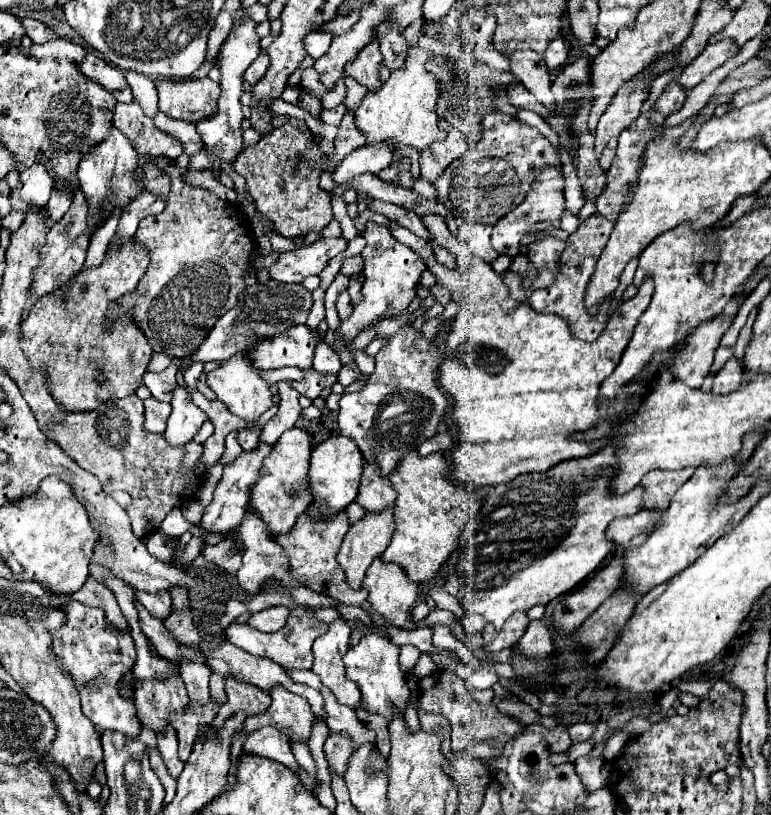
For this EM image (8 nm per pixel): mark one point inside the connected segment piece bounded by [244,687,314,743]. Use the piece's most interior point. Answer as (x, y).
(291, 715)

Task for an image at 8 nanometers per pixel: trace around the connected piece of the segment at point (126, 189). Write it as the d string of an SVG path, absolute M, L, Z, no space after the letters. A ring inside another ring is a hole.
M112 129L108 141L104 141L104 145L96 145L96 149L92 149L92 153L88 153L84 161L80 161L78 179L80 179L80 189L84 191L84 197L88 201L90 237L106 223L106 219L114 213L114 209L124 209L144 191L144 185L136 177L136 169L138 169L138 155L118 129ZM108 203L112 207L110 213L104 211Z

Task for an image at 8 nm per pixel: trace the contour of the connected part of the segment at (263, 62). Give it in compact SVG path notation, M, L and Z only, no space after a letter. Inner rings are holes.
M260 53L256 57L256 61L244 71L244 81L250 83L250 85L254 85L256 81L260 81L260 77L264 77L266 69L268 69L268 55L266 53Z

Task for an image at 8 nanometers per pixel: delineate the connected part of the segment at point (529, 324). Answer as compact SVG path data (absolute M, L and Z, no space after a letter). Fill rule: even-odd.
M428 213L428 215L420 215L420 219L424 227L430 231L430 235L434 237L434 247L444 247L456 257L456 269L450 271L440 263L436 263L432 245L416 237L412 231L404 229L402 225L388 221L388 229L396 237L396 241L402 241L402 245L412 247L414 253L424 257L426 269L436 277L438 285L446 287L452 293L452 301L458 303L458 313L450 323L450 333L446 337L442 351L442 363L438 367L438 383L446 389L446 393L454 401L450 413L460 431L460 444L458 442L452 453L454 459L452 477L460 483L470 481L475 487L500 485L512 481L520 473L548 471L550 467L566 459L586 457L608 445L606 439L600 439L598 443L576 443L570 437L576 431L586 431L594 427L600 419L618 417L628 399L628 393L646 387L646 381L634 381L626 385L614 401L606 401L604 405L598 405L600 383L606 379L606 375L610 375L616 369L620 355L634 333L634 327L638 325L640 315L650 305L654 288L653 280L648 277L638 289L638 295L618 307L618 311L608 321L604 333L598 337L598 341L584 343L572 337L572 333L568 333L568 323L564 319L556 315L536 313L530 305L510 299L508 287L502 283L500 275L496 275L492 267L484 263L480 257L474 257L468 249L464 249L464 243L460 243L448 231L444 217Z

